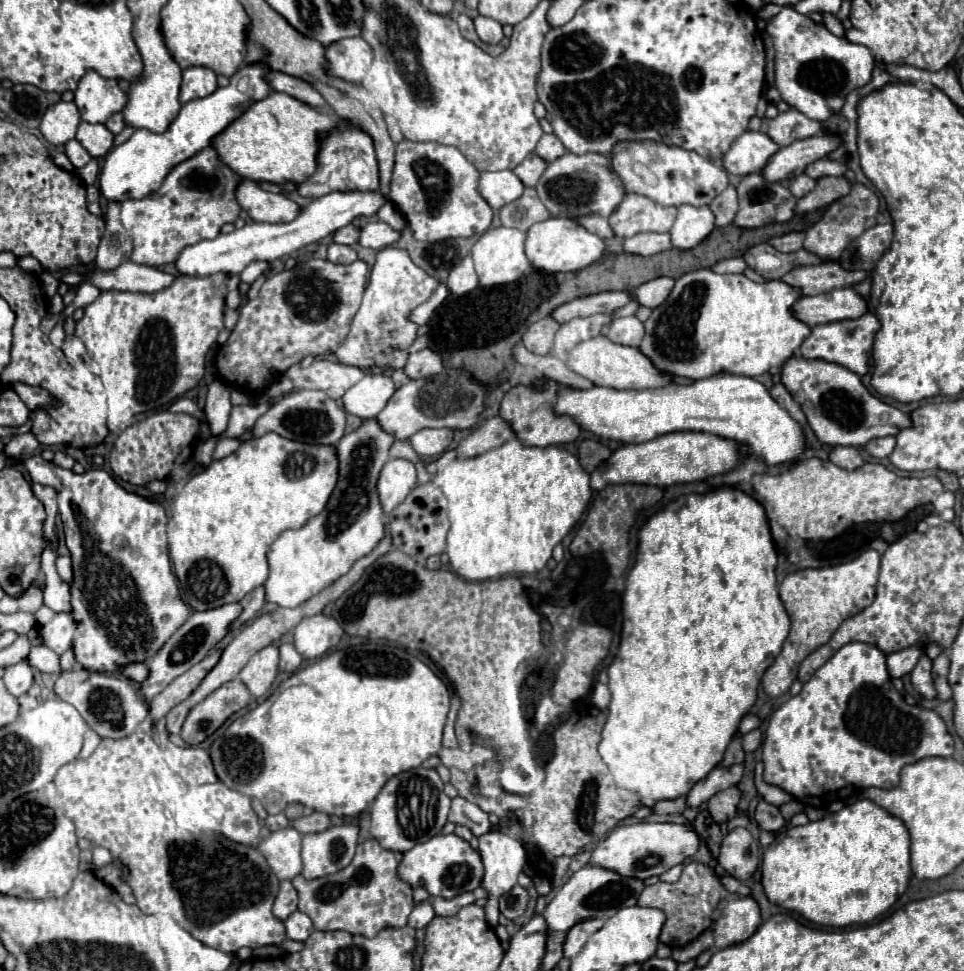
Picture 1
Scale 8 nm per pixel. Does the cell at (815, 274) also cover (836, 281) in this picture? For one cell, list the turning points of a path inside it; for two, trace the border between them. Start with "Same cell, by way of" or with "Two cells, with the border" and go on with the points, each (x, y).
Same cell, by way of (835, 269), (841, 277)

